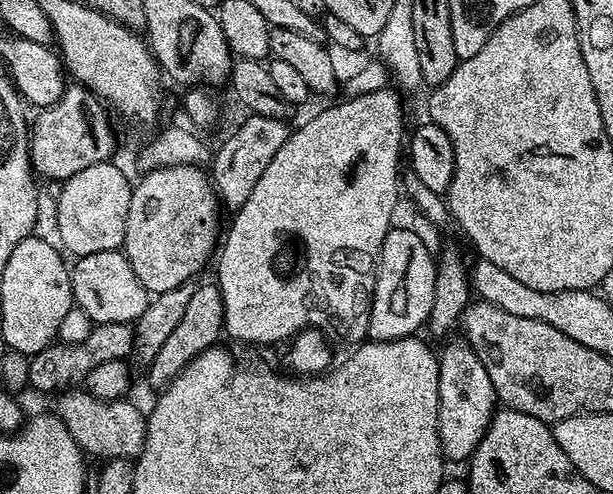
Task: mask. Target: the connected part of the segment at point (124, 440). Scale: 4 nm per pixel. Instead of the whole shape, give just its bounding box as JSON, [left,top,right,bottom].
[56,389,146,460]

